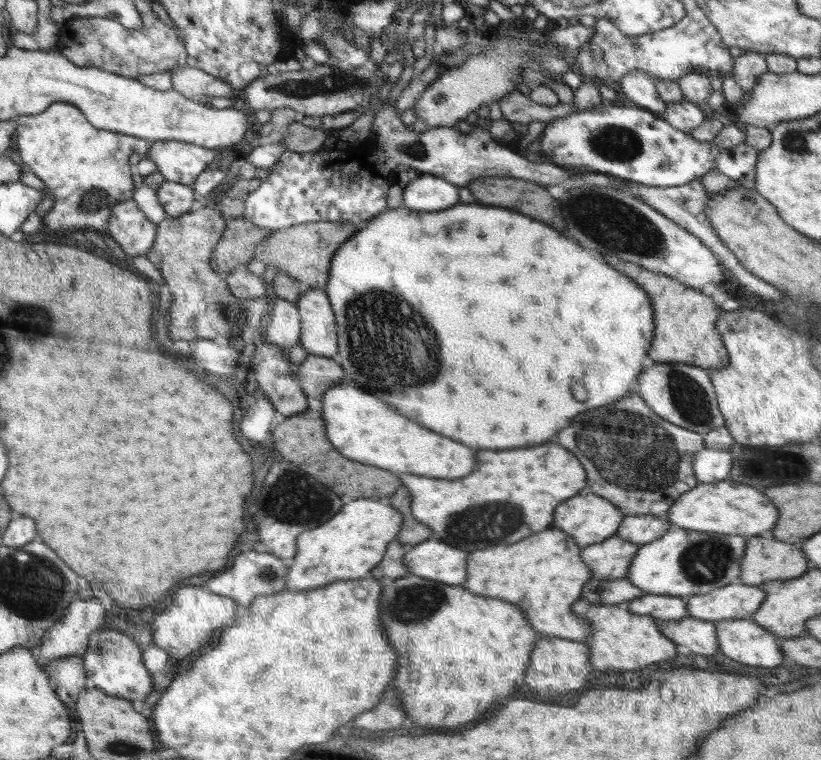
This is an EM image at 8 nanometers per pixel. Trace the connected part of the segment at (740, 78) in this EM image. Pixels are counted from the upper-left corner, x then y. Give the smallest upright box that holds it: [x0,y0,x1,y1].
[732,51,767,93]

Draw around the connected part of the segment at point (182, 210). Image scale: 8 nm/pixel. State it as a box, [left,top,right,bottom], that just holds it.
[156,180,196,218]

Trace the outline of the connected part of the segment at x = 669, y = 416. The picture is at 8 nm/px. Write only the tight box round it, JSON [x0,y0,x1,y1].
[636,362,726,435]

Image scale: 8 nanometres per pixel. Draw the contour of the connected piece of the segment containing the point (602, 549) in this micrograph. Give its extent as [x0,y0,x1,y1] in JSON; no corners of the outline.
[580,535,640,579]

